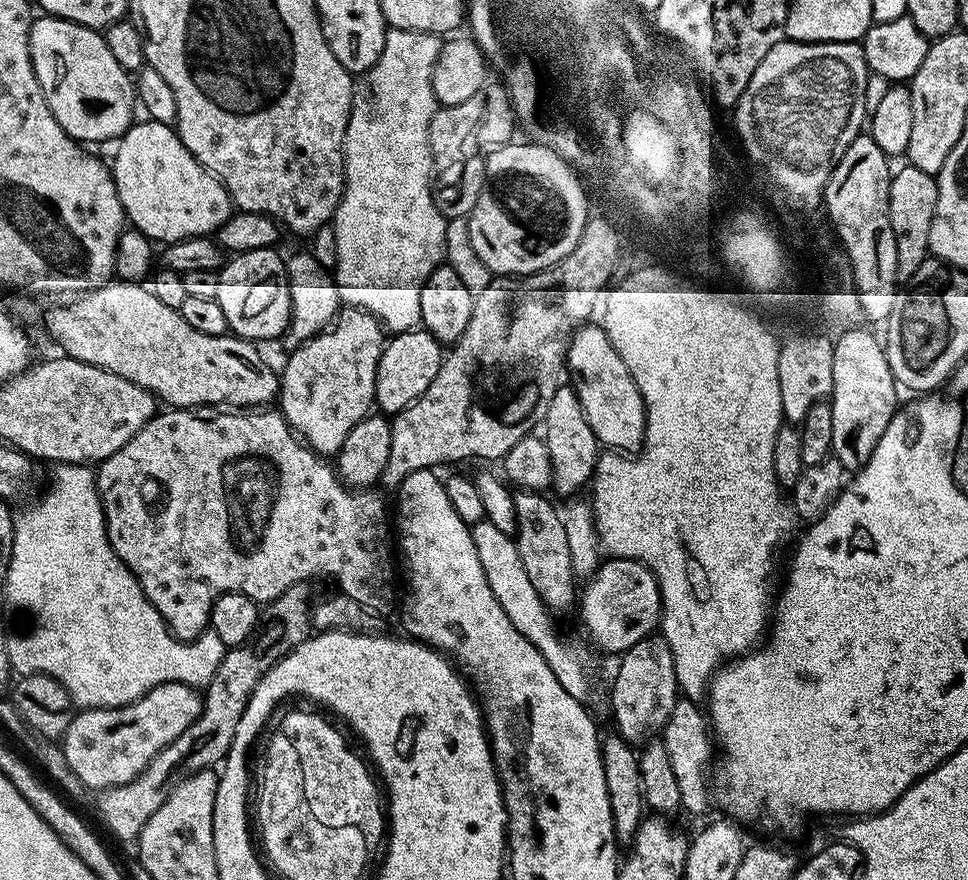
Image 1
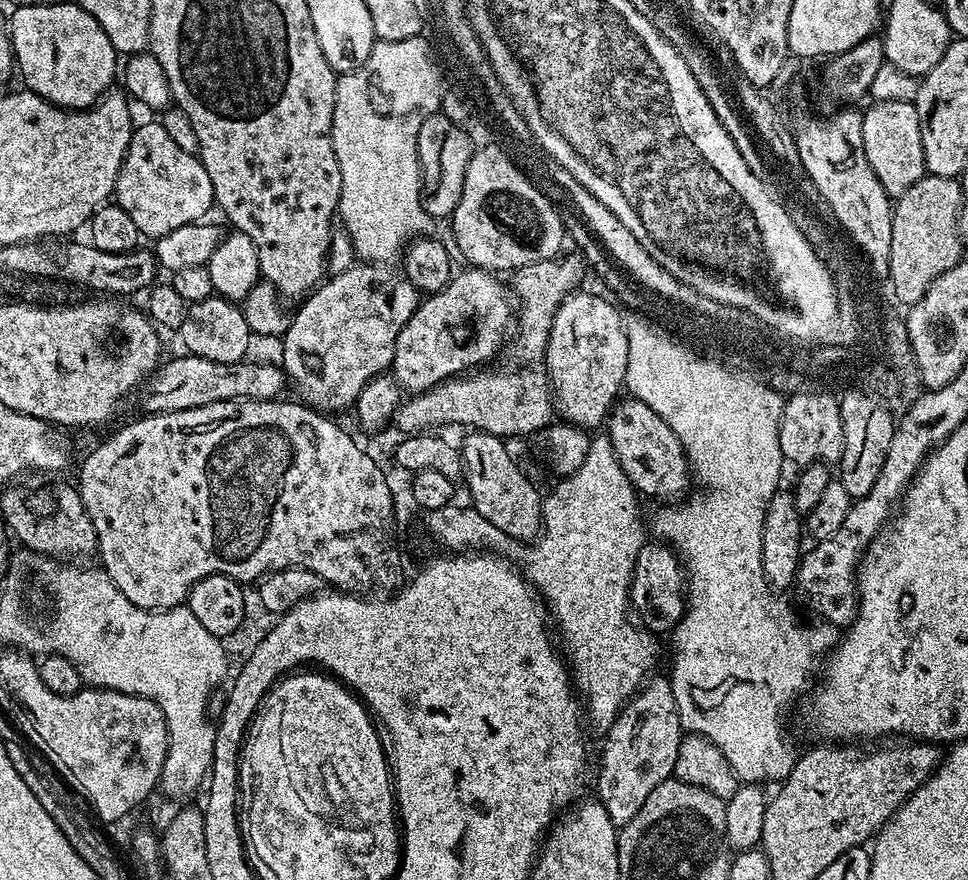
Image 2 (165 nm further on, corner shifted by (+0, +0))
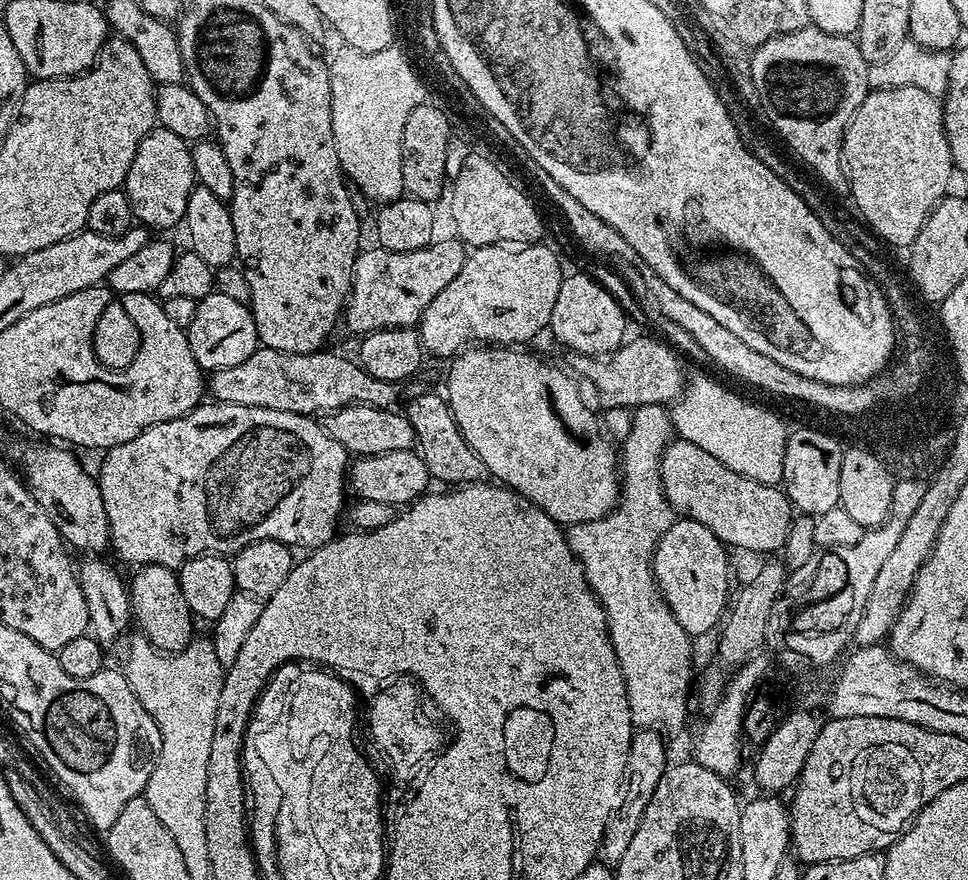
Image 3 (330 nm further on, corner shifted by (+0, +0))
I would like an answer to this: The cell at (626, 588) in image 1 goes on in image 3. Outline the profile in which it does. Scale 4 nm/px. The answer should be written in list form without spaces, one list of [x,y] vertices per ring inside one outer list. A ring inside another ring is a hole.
[[[673,519],[652,555],[652,573],[658,590],[674,618],[690,637],[707,636],[721,623],[730,604],[728,594],[729,549],[702,522]]]

